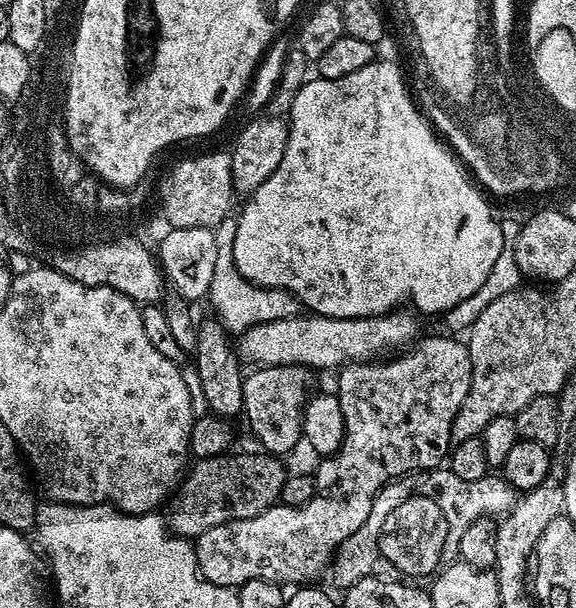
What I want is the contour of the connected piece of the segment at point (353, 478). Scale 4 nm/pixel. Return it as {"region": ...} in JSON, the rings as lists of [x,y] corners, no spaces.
{"region":[[[423,336],[410,348],[404,349],[398,356],[391,356],[386,360],[353,362],[342,367],[342,369],[338,371],[339,390],[337,389],[337,397],[341,404],[341,416],[345,416],[345,436],[343,437],[343,443],[339,445],[338,452],[324,457],[322,461],[320,461],[323,463],[321,463],[316,470],[313,470],[315,494],[308,502],[300,506],[276,504],[252,518],[217,524],[217,528],[209,528],[209,532],[205,532],[200,538],[194,539],[193,545],[195,555],[197,556],[197,564],[199,565],[199,571],[203,573],[203,578],[213,584],[226,586],[228,588],[244,586],[245,583],[254,578],[264,578],[270,582],[278,582],[280,584],[288,584],[287,582],[299,582],[295,584],[314,583],[311,581],[313,581],[322,570],[324,573],[324,571],[330,567],[335,556],[335,551],[339,549],[340,544],[351,536],[353,532],[357,532],[357,528],[361,528],[361,524],[365,524],[365,520],[373,508],[373,500],[388,482],[396,478],[402,478],[412,472],[426,472],[436,469],[436,467],[442,463],[439,461],[441,461],[442,458],[444,461],[444,459],[448,457],[453,445],[451,441],[451,421],[457,416],[457,412],[469,392],[469,384],[471,383],[471,357],[469,356],[466,345],[464,345],[462,341],[458,342],[458,337],[447,337],[449,338],[426,338],[426,336]]]}

